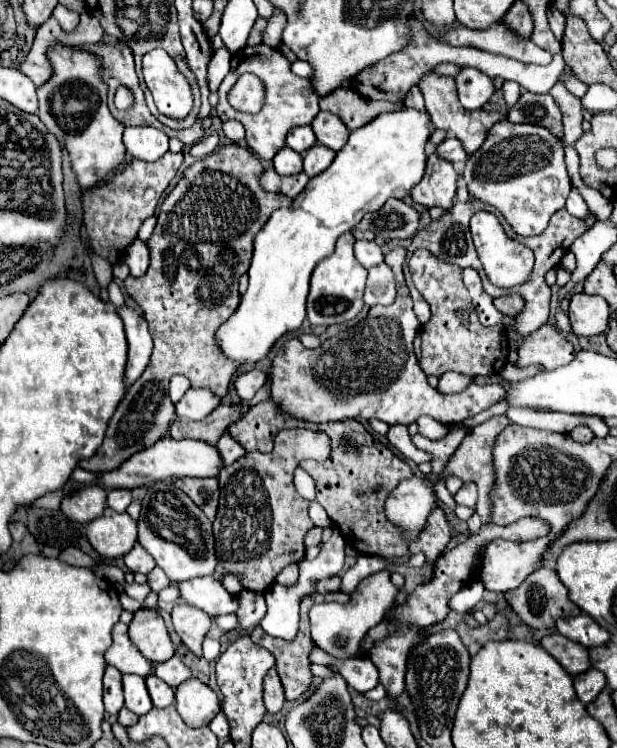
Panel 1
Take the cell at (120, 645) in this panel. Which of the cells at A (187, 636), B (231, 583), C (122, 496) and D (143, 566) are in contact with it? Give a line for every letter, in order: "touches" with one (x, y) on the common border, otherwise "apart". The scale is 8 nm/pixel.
A: apart
B: apart
C: apart
D: apart

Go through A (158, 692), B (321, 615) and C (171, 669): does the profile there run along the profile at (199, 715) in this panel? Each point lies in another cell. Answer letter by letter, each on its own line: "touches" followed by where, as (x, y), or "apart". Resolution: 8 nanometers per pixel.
A: touches (174, 695)
B: apart
C: touches (183, 682)

